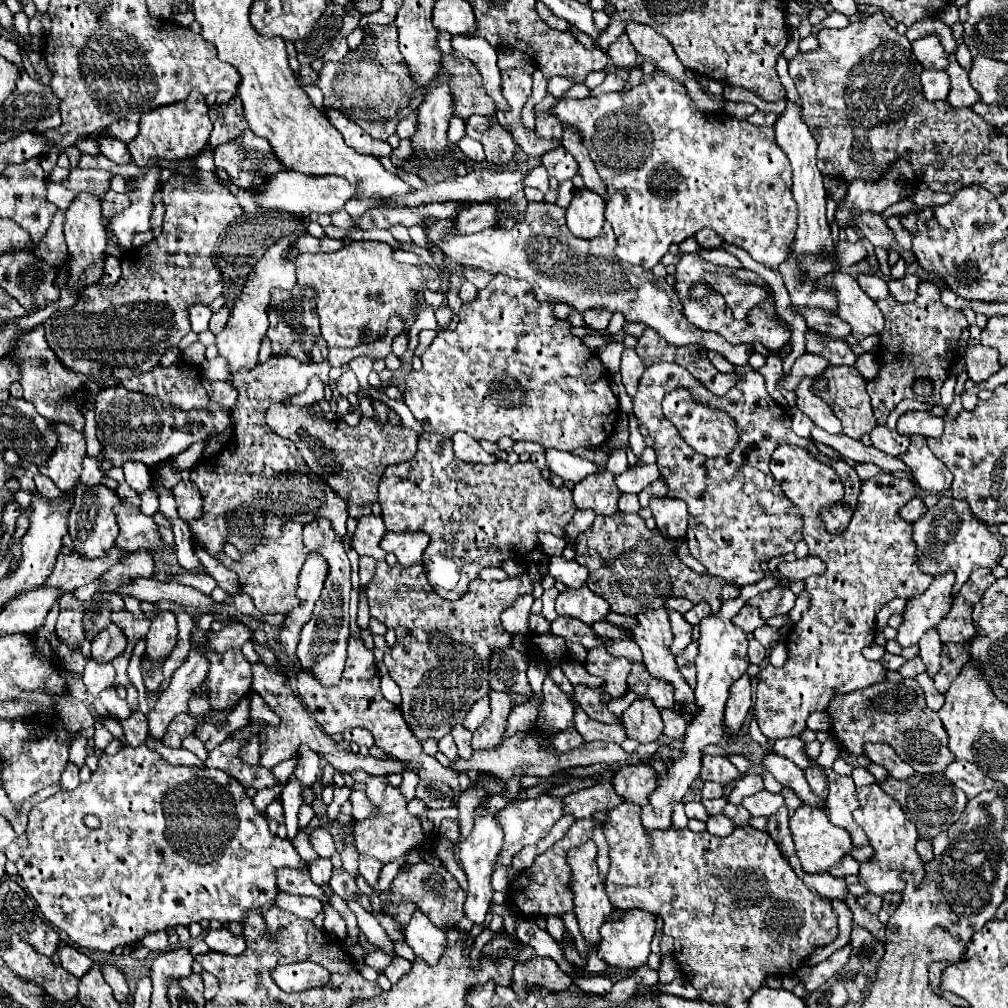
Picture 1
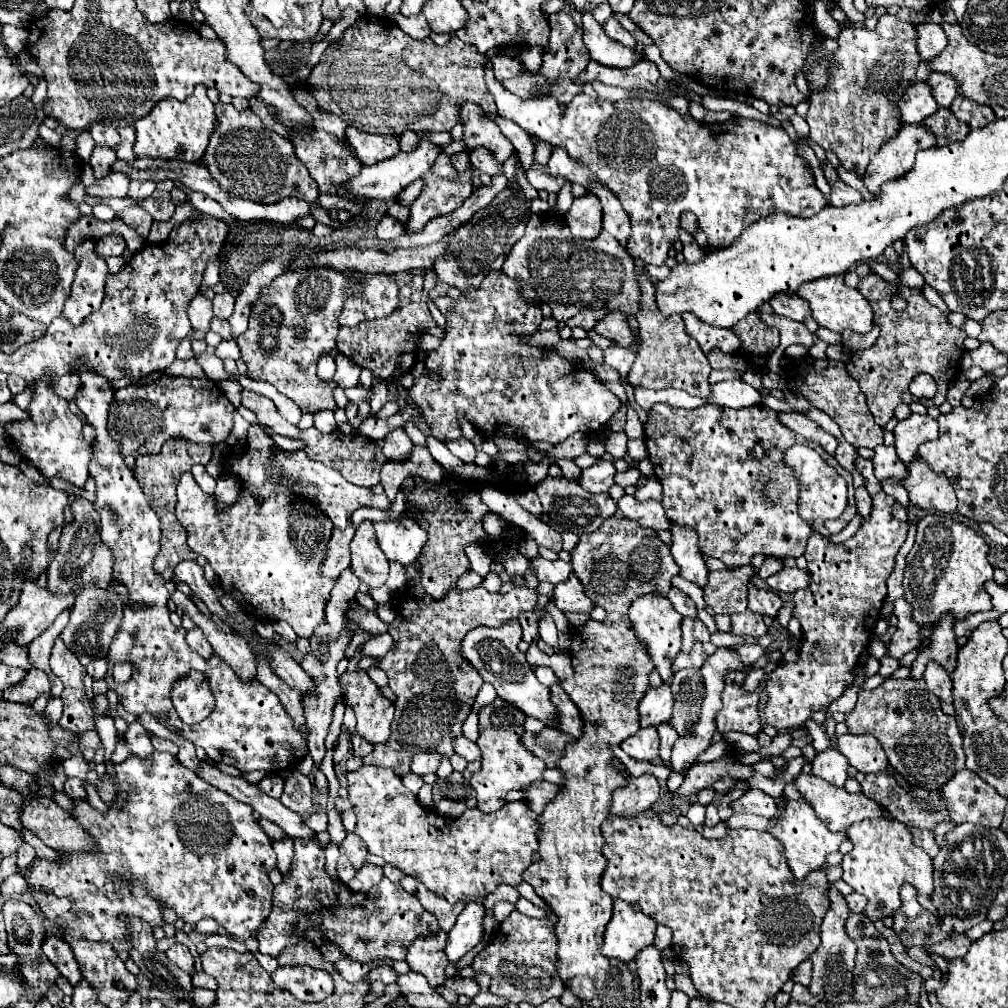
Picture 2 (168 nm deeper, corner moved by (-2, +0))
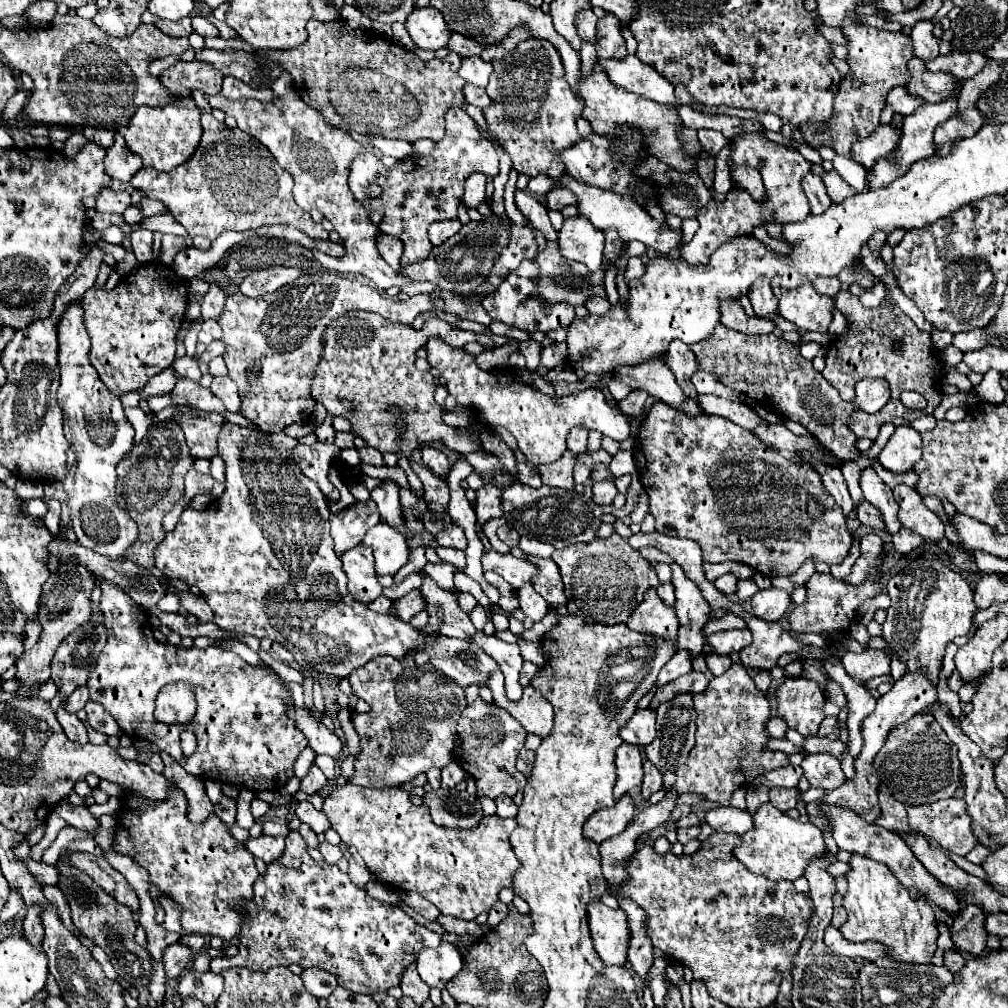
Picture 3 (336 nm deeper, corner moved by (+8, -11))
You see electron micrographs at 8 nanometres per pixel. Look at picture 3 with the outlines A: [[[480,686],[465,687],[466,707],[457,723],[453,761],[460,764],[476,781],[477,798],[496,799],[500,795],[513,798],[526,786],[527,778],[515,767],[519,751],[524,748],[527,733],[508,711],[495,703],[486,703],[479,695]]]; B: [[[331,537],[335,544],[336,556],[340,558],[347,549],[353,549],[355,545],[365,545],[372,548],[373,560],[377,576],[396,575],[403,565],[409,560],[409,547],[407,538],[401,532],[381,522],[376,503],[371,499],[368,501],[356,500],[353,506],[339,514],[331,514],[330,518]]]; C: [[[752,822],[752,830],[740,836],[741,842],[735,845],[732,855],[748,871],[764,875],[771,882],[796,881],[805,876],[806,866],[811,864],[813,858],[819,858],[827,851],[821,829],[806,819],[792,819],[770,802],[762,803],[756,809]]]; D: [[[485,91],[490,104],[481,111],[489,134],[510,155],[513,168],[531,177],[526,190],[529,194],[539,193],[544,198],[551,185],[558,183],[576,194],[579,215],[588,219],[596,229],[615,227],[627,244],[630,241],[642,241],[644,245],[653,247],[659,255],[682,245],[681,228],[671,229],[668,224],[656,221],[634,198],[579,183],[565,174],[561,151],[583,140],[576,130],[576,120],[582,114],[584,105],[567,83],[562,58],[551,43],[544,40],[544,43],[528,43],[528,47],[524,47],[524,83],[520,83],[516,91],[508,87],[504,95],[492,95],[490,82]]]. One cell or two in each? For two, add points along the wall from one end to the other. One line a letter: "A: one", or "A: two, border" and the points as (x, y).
A: one
B: two, border (381, 522), (374, 524), (363, 535), (360, 539), (361, 543)
C: one
D: two, border (565, 174), (552, 178), (547, 174), (540, 173), (531, 178)

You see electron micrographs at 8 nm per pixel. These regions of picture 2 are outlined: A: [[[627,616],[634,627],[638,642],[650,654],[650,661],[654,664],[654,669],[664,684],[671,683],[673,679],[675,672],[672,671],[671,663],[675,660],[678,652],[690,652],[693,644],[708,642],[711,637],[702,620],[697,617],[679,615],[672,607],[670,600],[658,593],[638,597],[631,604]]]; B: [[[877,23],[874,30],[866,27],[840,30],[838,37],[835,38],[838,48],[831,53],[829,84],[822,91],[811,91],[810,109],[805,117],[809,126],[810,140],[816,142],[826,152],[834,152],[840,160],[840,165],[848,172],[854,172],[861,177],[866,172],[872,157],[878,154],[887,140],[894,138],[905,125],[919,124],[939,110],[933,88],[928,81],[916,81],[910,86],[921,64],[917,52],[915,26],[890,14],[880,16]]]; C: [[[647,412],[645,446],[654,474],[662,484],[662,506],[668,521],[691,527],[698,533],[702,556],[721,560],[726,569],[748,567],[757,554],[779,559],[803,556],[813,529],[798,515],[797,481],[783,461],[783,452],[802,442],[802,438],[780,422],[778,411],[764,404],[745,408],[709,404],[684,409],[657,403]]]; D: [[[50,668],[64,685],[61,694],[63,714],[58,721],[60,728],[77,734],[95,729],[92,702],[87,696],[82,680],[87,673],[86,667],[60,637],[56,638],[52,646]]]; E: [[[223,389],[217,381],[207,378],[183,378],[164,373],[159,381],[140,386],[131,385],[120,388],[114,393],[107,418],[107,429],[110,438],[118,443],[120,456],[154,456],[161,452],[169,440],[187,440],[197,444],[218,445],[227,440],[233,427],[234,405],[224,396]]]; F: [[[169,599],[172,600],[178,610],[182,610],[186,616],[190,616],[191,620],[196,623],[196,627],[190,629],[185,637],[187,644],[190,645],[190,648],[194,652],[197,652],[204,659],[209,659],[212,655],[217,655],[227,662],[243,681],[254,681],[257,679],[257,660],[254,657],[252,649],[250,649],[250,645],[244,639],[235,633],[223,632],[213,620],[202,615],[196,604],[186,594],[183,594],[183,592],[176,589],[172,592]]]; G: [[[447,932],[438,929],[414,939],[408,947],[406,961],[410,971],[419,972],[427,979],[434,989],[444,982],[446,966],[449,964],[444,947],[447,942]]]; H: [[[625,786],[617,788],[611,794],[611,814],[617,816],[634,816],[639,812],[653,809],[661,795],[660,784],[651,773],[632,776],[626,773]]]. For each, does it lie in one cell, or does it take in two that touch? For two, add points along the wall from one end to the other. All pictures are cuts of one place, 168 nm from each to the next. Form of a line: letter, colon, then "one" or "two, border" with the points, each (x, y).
A: two, border (682, 616), (680, 620), (681, 650)
B: two, border (910, 87), (895, 105), (898, 108), (899, 120), (904, 125)
C: one
D: one
E: one
F: two, border (196, 627), (201, 630), (209, 641), (215, 654)
G: one
H: one

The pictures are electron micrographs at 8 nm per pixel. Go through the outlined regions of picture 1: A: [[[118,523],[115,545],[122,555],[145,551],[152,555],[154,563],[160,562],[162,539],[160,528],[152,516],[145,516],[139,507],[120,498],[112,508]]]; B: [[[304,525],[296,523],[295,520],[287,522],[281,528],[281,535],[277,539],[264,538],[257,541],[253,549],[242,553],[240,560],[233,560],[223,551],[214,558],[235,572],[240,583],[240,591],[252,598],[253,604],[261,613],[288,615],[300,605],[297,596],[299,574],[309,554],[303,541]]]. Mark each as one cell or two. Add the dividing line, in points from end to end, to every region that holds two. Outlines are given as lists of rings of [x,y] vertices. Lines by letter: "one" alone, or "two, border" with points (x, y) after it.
A: one
B: one

